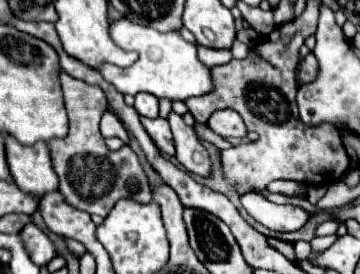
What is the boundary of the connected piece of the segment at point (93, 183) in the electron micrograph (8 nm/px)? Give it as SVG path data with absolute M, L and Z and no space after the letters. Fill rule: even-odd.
M65 71L61 73L61 87L69 115L69 133L65 139L55 139L55 143L49 143L49 151L53 169L59 175L59 191L65 201L79 211L101 217L107 217L115 203L123 197L139 203L149 203L151 187L133 149L129 145L123 145L119 151L109 151L103 135L99 133L101 115L107 111L105 93L95 85L73 79Z

